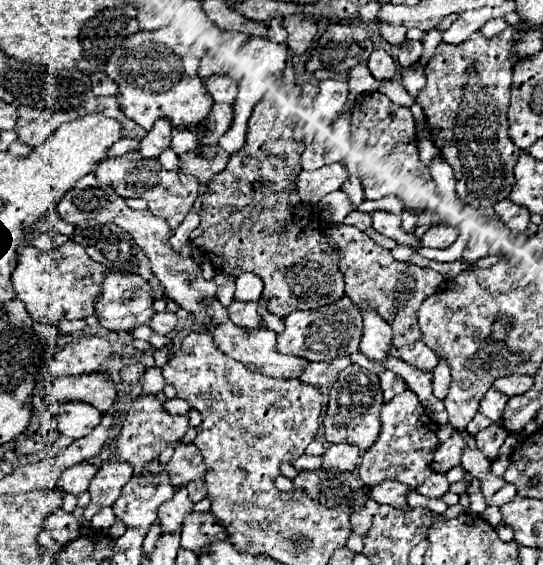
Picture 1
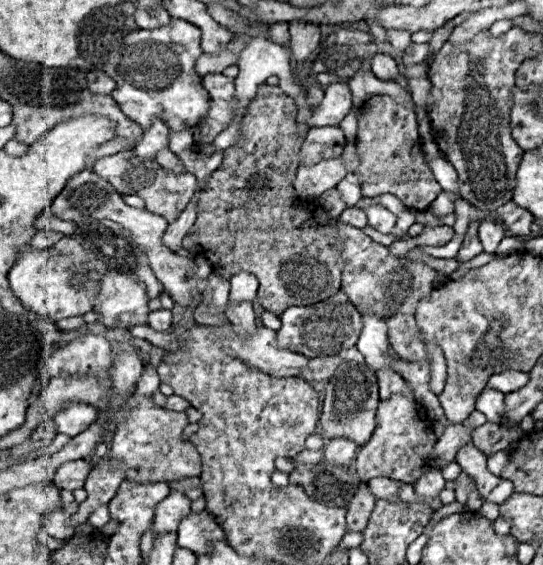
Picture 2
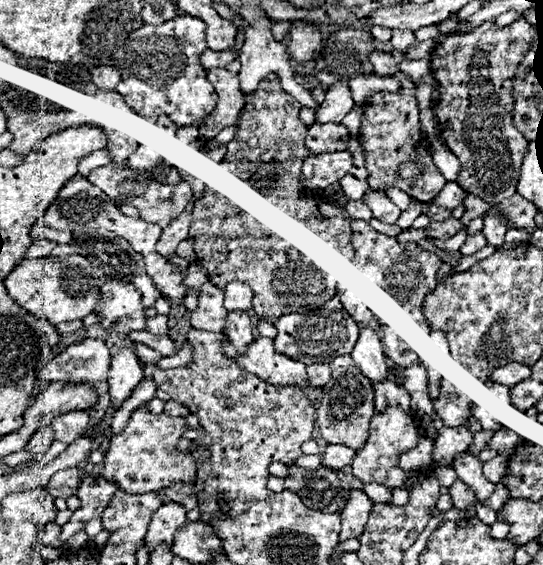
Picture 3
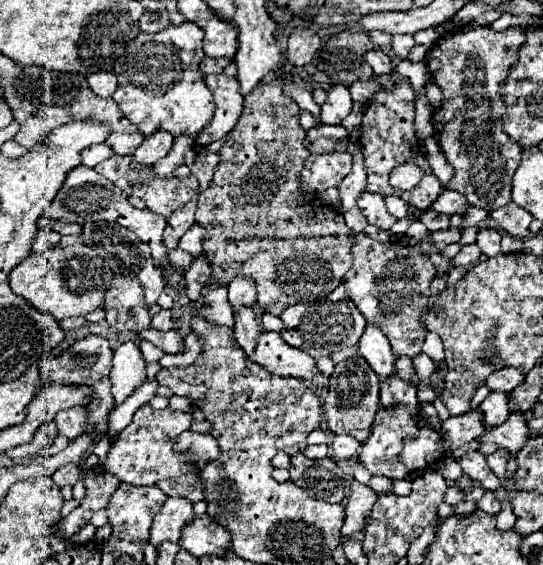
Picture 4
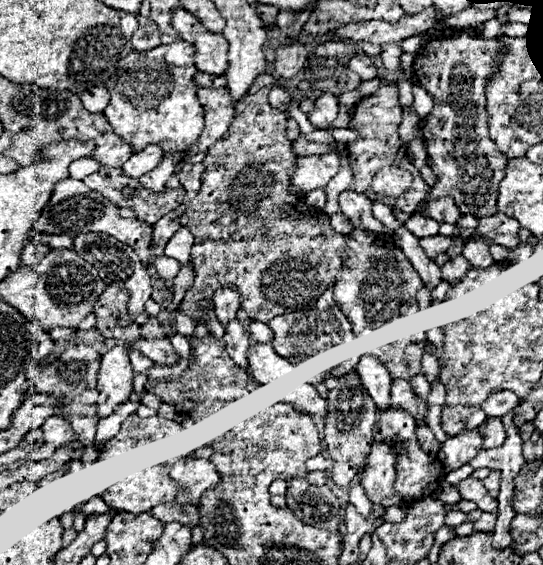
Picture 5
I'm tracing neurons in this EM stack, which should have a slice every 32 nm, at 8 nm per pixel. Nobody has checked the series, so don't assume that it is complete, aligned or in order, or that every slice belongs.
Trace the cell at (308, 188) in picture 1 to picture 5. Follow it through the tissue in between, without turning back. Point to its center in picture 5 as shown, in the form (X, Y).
(310, 173)

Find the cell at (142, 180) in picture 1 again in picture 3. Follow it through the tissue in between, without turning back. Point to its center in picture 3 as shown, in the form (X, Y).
(159, 203)

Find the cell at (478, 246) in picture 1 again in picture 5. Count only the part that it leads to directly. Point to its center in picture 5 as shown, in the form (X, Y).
(455, 268)

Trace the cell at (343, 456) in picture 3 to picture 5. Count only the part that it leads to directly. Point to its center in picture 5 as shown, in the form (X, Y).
(343, 474)

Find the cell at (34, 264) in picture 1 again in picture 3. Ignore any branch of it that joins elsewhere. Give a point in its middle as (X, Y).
(57, 290)

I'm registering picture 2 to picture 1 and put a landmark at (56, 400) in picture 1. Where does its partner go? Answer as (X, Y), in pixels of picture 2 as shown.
(52, 397)

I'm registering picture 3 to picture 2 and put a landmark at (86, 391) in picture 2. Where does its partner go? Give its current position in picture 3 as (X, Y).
(84, 395)

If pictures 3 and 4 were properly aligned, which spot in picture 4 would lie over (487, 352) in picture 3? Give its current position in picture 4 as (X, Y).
(482, 359)

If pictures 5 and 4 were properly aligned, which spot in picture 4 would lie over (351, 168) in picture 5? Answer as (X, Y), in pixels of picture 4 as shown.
(367, 165)

